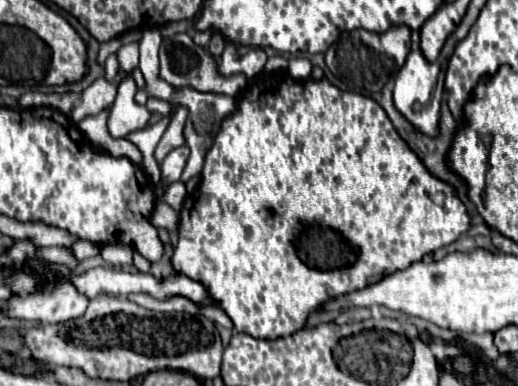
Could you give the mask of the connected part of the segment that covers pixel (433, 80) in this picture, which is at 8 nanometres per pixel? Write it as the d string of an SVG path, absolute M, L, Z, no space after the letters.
M452 34L446 44L442 54L438 56L436 62L428 62L424 60L420 50L414 50L408 54L406 64L400 68L400 72L396 74L396 82L394 82L394 106L396 110L422 134L436 138L440 134L440 102L442 102L442 94L444 94L444 76L446 76L446 66L448 66L448 58L452 56L454 48L458 44L458 36Z

